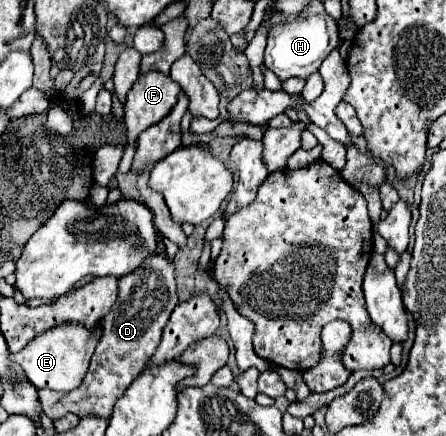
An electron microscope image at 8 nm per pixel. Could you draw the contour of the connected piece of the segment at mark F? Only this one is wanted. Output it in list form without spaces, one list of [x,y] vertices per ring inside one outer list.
[[[147,72],[133,84],[124,106],[127,140],[135,140],[145,128],[157,124],[177,102],[181,86],[161,72]]]

